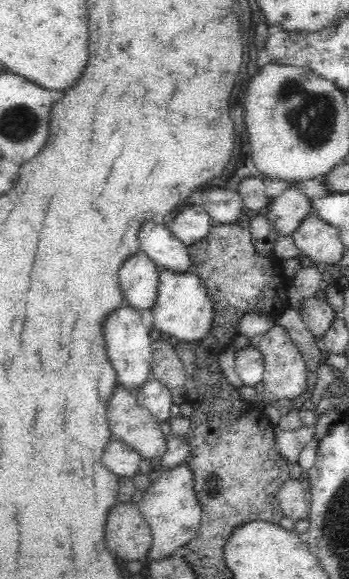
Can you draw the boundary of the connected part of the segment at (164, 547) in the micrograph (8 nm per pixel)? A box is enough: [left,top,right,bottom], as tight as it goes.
[137,463,202,563]

